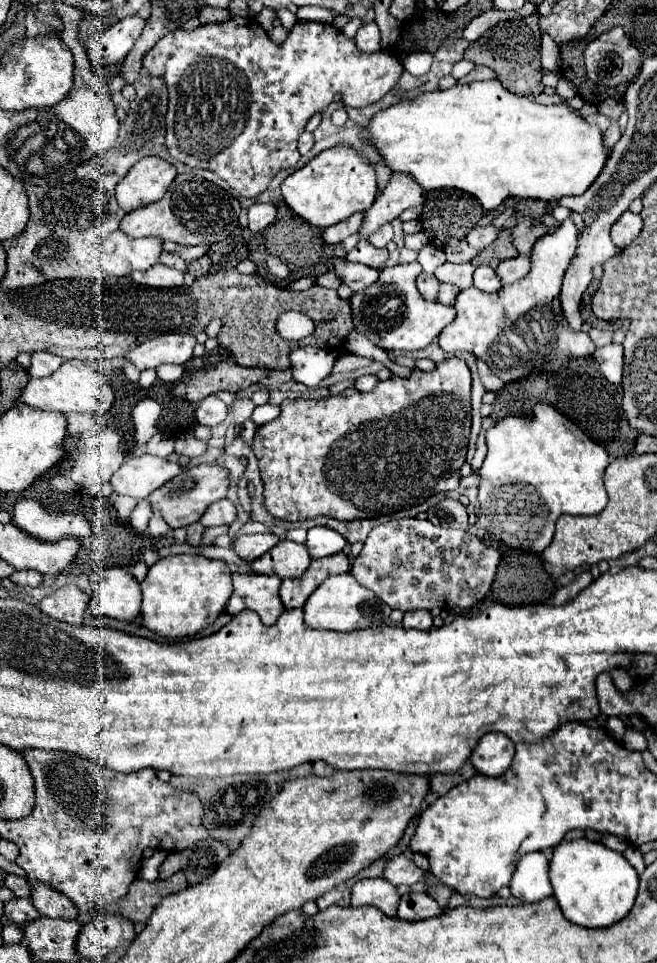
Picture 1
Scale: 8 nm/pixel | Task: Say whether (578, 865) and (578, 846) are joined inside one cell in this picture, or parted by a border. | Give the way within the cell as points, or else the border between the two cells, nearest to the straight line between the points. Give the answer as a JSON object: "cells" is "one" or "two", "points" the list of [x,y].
{"cells":"one","points":[[579,864]]}

